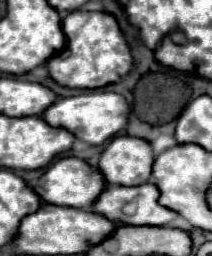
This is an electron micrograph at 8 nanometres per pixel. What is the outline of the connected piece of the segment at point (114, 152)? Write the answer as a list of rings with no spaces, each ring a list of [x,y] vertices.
[[[114,137],[102,151],[96,169],[110,185],[142,185],[150,177],[154,153],[136,137]]]

